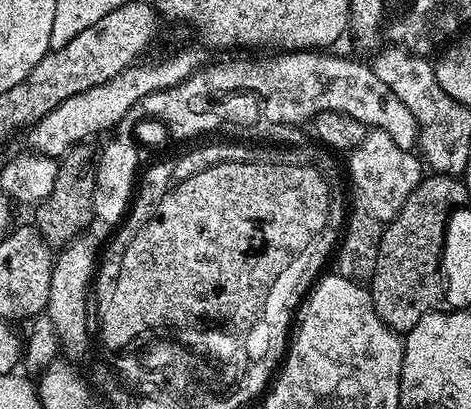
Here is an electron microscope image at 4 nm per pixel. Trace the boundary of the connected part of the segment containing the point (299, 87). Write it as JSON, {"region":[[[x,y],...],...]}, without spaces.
{"region":[[[294,48],[291,54],[274,54],[271,58],[251,58],[250,56],[239,57],[242,66],[238,66],[238,74],[234,74],[234,86],[250,86],[248,95],[253,96],[260,103],[266,118],[270,122],[283,122],[286,126],[294,126],[297,122],[306,122],[317,119],[321,110],[339,110],[350,116],[359,116],[370,106],[371,127],[388,132],[390,136],[401,146],[410,148],[419,141],[419,124],[416,116],[409,110],[407,104],[400,100],[392,92],[388,84],[384,84],[379,76],[373,72],[370,64],[354,62],[350,58],[341,58],[334,52],[323,52],[318,48]]]}

